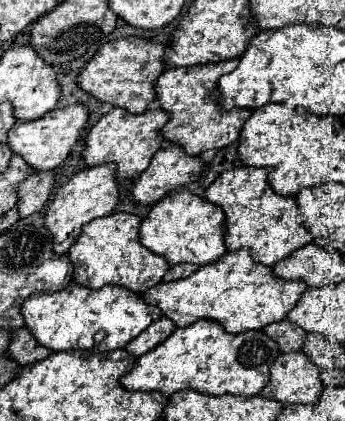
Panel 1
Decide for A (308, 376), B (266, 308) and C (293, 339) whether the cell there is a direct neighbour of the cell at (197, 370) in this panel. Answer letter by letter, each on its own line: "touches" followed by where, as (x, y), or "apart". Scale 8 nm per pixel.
A: touches (269, 372)
B: touches (219, 324)
C: touches (271, 339)

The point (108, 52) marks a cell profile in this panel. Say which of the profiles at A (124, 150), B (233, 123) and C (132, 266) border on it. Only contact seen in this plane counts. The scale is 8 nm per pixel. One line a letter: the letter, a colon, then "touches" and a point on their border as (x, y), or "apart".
A: touches (129, 112)
B: touches (155, 81)
C: apart

